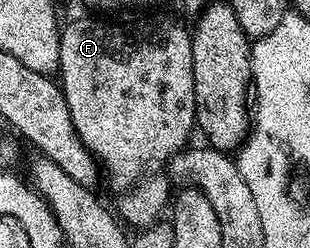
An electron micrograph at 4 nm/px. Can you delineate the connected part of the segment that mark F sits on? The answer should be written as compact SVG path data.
M80 17L77 21L66 24L60 30L60 67L58 70L58 84L63 89L66 103L69 105L70 117L77 135L82 144L92 153L103 176L106 178L106 187L116 196L115 212L125 226L136 225L137 230L145 229L147 225L154 225L161 220L160 213L169 208L170 193L168 197L168 173L164 168L168 160L179 154L189 144L188 136L196 125L196 100L194 99L194 67L192 66L192 35L186 28L183 29L172 17L108 17L99 21L96 17Z

